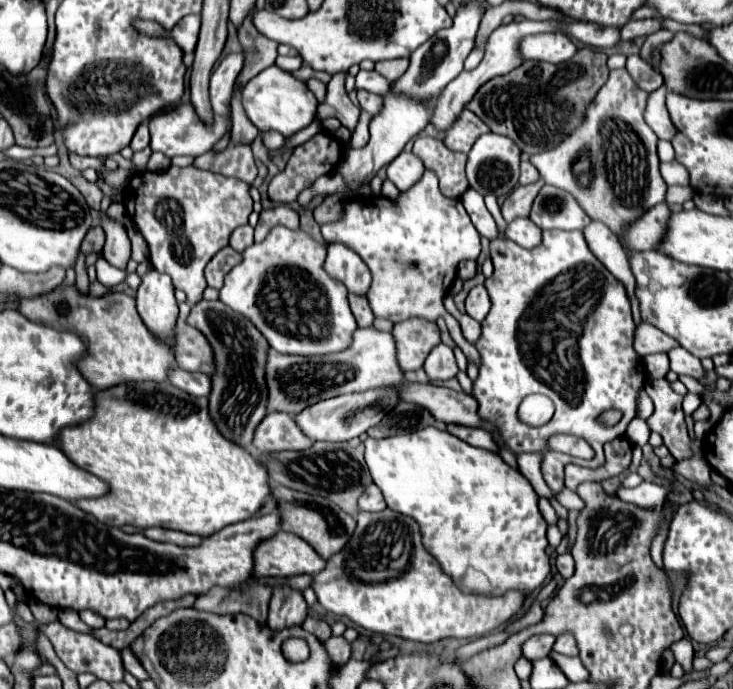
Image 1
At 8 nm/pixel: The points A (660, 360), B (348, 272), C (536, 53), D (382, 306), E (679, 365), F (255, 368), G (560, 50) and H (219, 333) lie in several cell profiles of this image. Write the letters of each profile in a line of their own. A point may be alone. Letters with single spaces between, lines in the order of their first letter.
A
B
C G
D
E
F H

